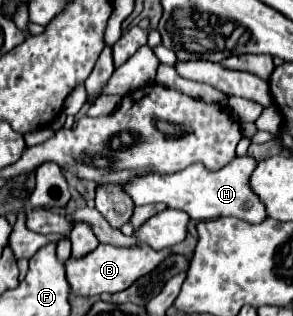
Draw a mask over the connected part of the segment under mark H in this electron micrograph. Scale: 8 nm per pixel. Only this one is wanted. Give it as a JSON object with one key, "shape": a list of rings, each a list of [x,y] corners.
{"shape":[[[250,155],[244,157],[234,157],[226,167],[220,171],[208,171],[204,165],[196,163],[190,165],[178,173],[172,175],[160,175],[160,173],[148,173],[142,177],[132,179],[130,183],[124,185],[126,193],[132,197],[134,205],[148,205],[148,203],[166,203],[172,209],[186,211],[190,219],[198,221],[208,221],[216,217],[238,217],[248,223],[260,223],[268,219],[264,213],[264,203],[256,193],[248,189],[248,177],[252,175],[252,169],[256,169],[258,161]]]}

